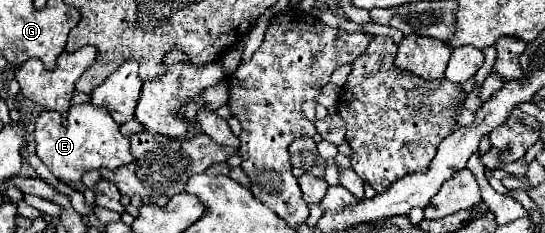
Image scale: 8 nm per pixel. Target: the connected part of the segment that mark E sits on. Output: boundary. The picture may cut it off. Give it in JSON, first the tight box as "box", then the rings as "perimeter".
{"box":[36,104,132,184],"perimeter":[[[92,104],[72,106],[70,120],[64,124],[60,114],[46,110],[36,120],[36,154],[50,168],[50,172],[64,184],[78,184],[88,170],[116,170],[132,162],[130,138],[120,134],[120,126],[112,120],[110,112]]]}

